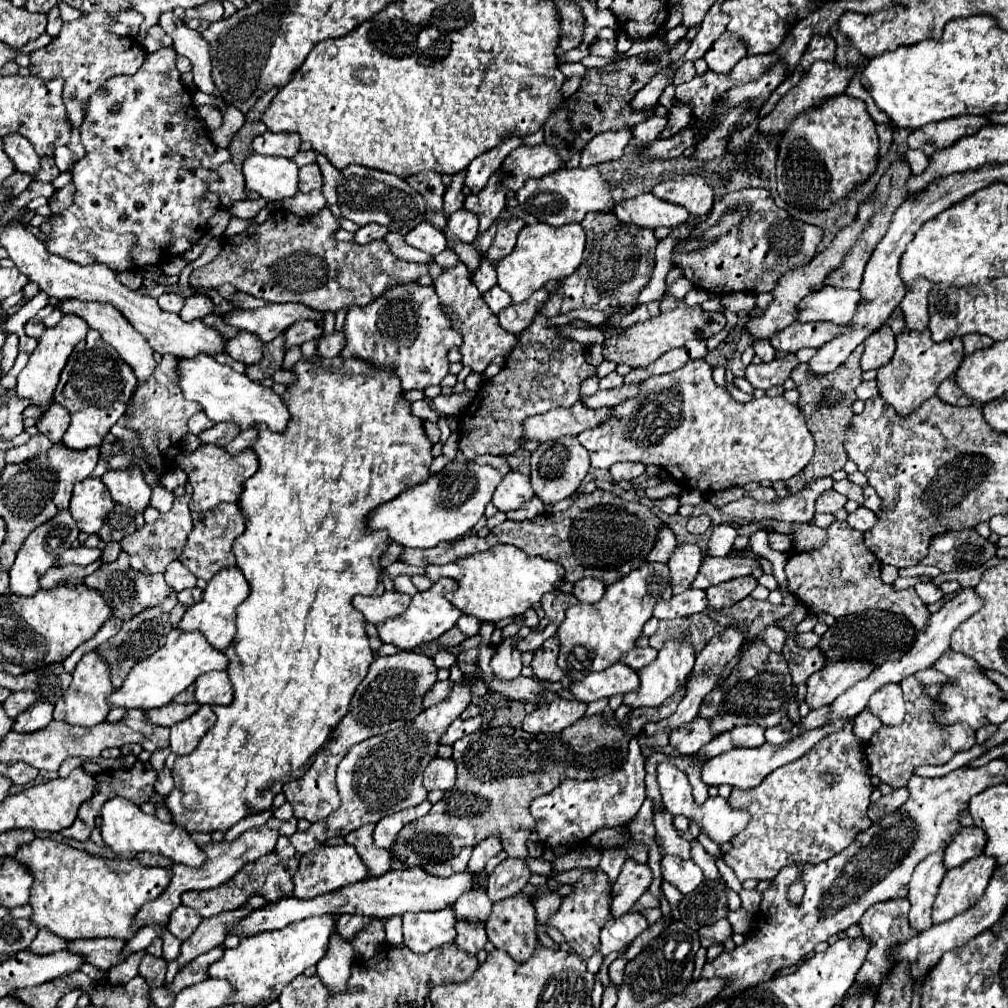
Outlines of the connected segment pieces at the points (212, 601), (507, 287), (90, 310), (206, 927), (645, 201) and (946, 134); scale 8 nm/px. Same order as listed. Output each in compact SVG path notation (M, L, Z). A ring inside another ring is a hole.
M237 566L233 568L225 568L221 570L219 574L215 574L207 588L203 590L203 600L199 604L193 604L185 616L181 618L181 622L177 624L177 630L181 632L201 632L207 642L215 648L215 650L221 650L225 652L225 648L233 642L233 636L235 636L235 620L237 620L237 606L247 598L249 594L249 584L245 580L245 576L241 574L241 570Z
M529 224L519 232L517 246L509 256L497 262L499 288L505 290L515 304L525 302L535 290L545 288L547 282L563 280L575 272L581 264L585 248L585 230L581 224L549 226L549 224Z
M61 300L57 306L59 306L59 310L61 310L63 314L75 314L75 316L83 318L83 320L89 324L89 328L99 330L101 336L103 336L103 340L105 340L109 346L113 346L113 348L117 350L117 354L133 368L133 372L135 372L135 376L137 376L137 382L145 382L145 380L153 374L153 370L155 370L155 366L157 366L157 362L155 362L155 358L153 358L153 350L147 346L145 338L131 326L131 322L127 322L127 318L123 318L123 314L121 314L119 310L111 308L109 304L83 302L83 300Z
M253 896L249 898L247 906L235 910L235 912L225 912L225 914L219 914L219 916L213 916L209 920L203 920L199 924L199 928L193 932L193 936L181 944L181 954L179 954L179 968L187 966L187 962L195 960L199 954L219 946L227 934L229 934L229 926L233 922L237 922L239 918L243 918L247 912L255 910L255 908L261 908L265 904L265 900L261 896Z
M641 194L637 198L625 200L613 208L617 218L627 224L635 224L641 228L673 228L681 222L689 220L687 210L677 204L667 204L653 194ZM617 210L617 212L615 212Z
M963 116L963 118L947 118L943 122L933 122L931 126L921 126L909 134L909 148L919 148L927 156L931 156L937 148L947 148L955 140L963 136L975 134L981 126L991 124L987 116Z

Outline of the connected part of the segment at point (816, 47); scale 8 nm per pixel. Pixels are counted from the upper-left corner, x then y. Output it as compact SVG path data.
M817 36L809 42L805 54L801 56L797 68L793 70L793 74L769 96L769 100L765 102L765 106L759 110L759 114L769 114L773 110L773 106L779 102L779 98L783 98L783 94L787 94L787 90L791 90L791 86L799 84L799 78L803 78L803 74L807 74L807 70L811 68L813 62L817 60L825 60L825 62L833 62L835 60L835 40L831 36Z

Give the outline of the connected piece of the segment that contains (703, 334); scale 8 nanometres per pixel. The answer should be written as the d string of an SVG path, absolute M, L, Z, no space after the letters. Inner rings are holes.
M681 304L679 308L671 312L663 312L657 318L651 318L643 324L635 324L627 328L623 336L615 336L607 340L603 356L605 360L611 360L615 364L629 364L631 368L645 368L647 364L655 362L661 354L669 352L671 348L679 348L687 340L707 340L715 332L723 330L723 326L725 326L723 312L703 312L701 306L689 308L687 304Z

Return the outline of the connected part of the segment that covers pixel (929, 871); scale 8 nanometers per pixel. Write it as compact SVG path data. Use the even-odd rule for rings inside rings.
M943 850L929 854L923 862L913 872L913 878L909 882L909 924L913 930L923 932L931 928L931 906L935 902L935 896L939 892L941 880L945 876L945 866L943 866Z

